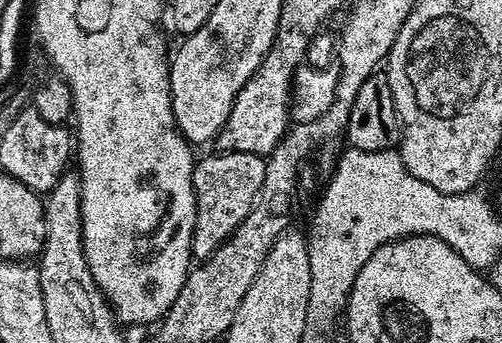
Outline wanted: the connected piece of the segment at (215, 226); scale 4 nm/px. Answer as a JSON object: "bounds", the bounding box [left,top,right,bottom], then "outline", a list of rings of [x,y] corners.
{"bounds":[191,151,265,259],"outline":[[[217,151],[193,164],[195,189],[195,229],[191,249],[193,259],[209,259],[239,229],[243,217],[251,209],[259,189],[263,189],[265,159],[255,153]]]}

